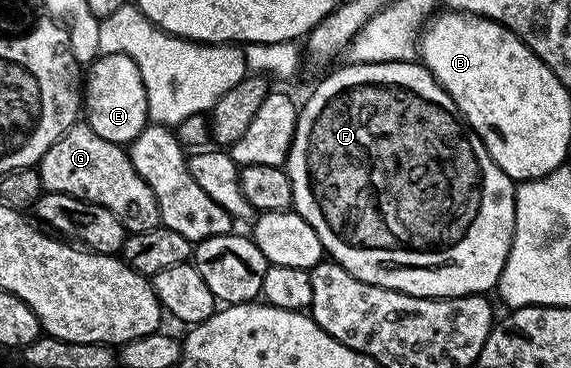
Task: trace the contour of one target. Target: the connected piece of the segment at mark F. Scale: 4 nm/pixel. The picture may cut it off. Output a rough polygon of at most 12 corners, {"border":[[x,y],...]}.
{"border":[[422,63],[298,109],[293,210],[349,274],[498,285],[516,185]]}

